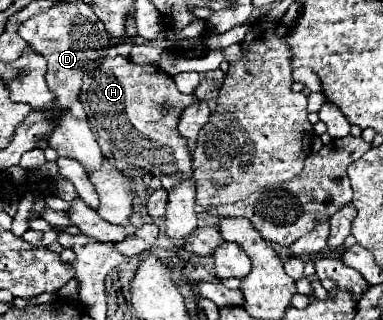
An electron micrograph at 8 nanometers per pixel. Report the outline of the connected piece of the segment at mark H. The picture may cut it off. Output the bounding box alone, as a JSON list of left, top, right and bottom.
[79,55,195,189]

